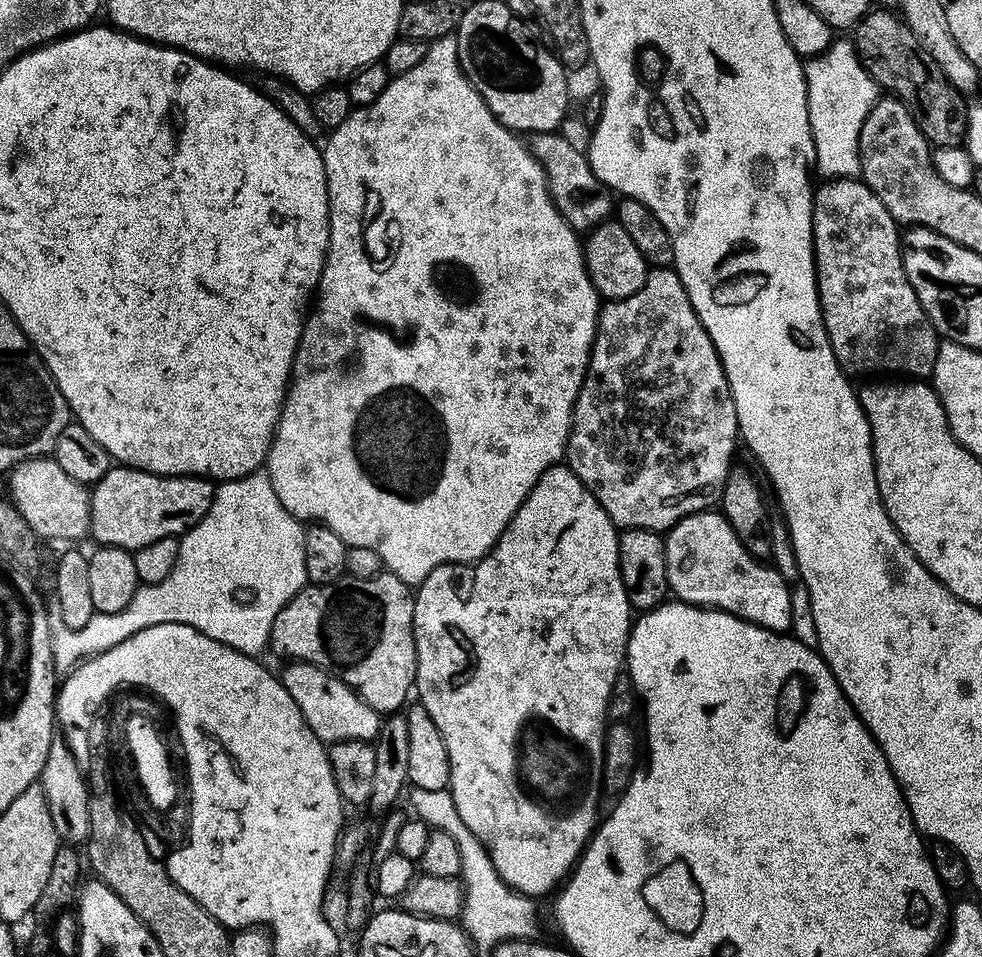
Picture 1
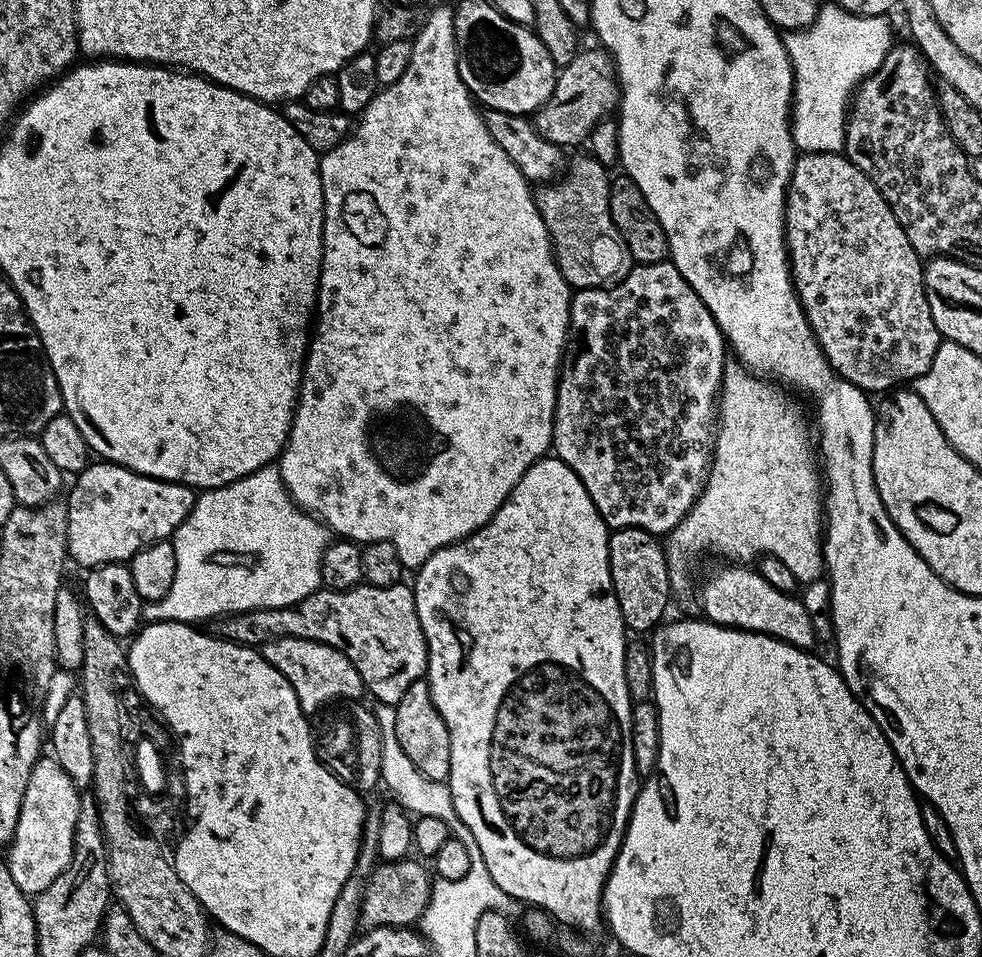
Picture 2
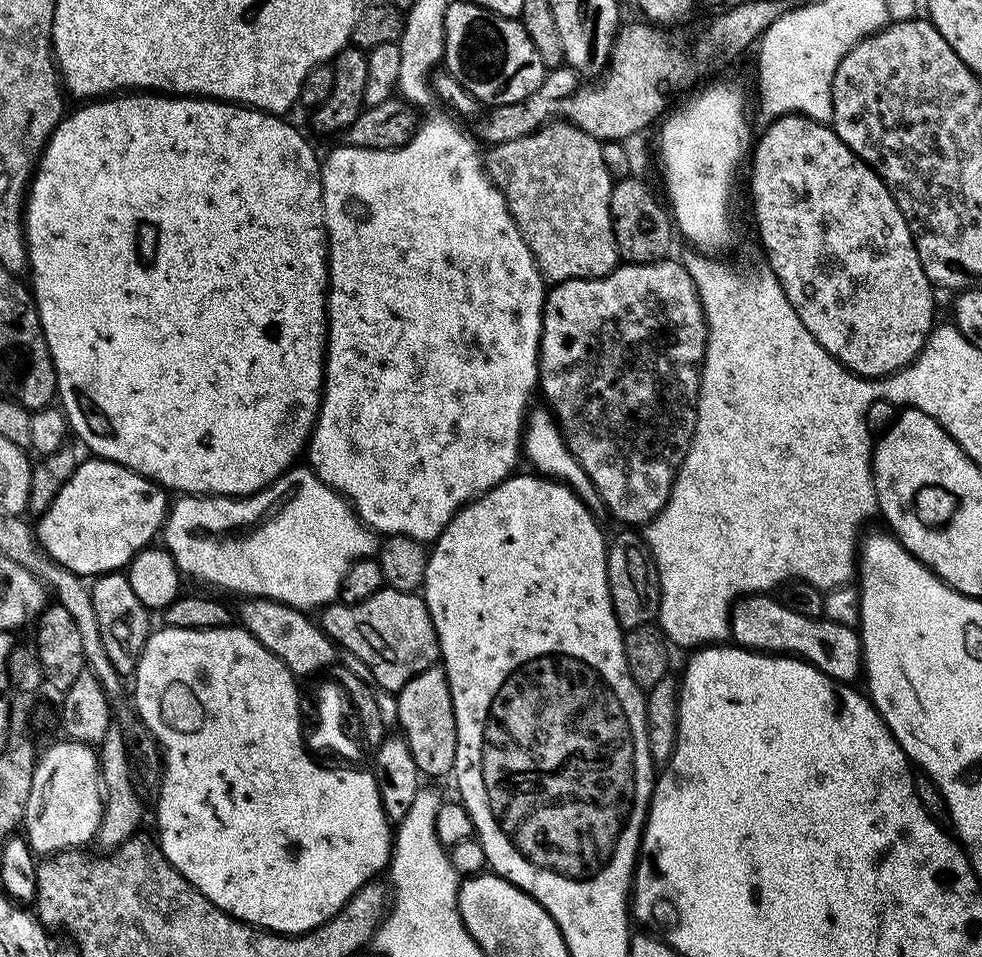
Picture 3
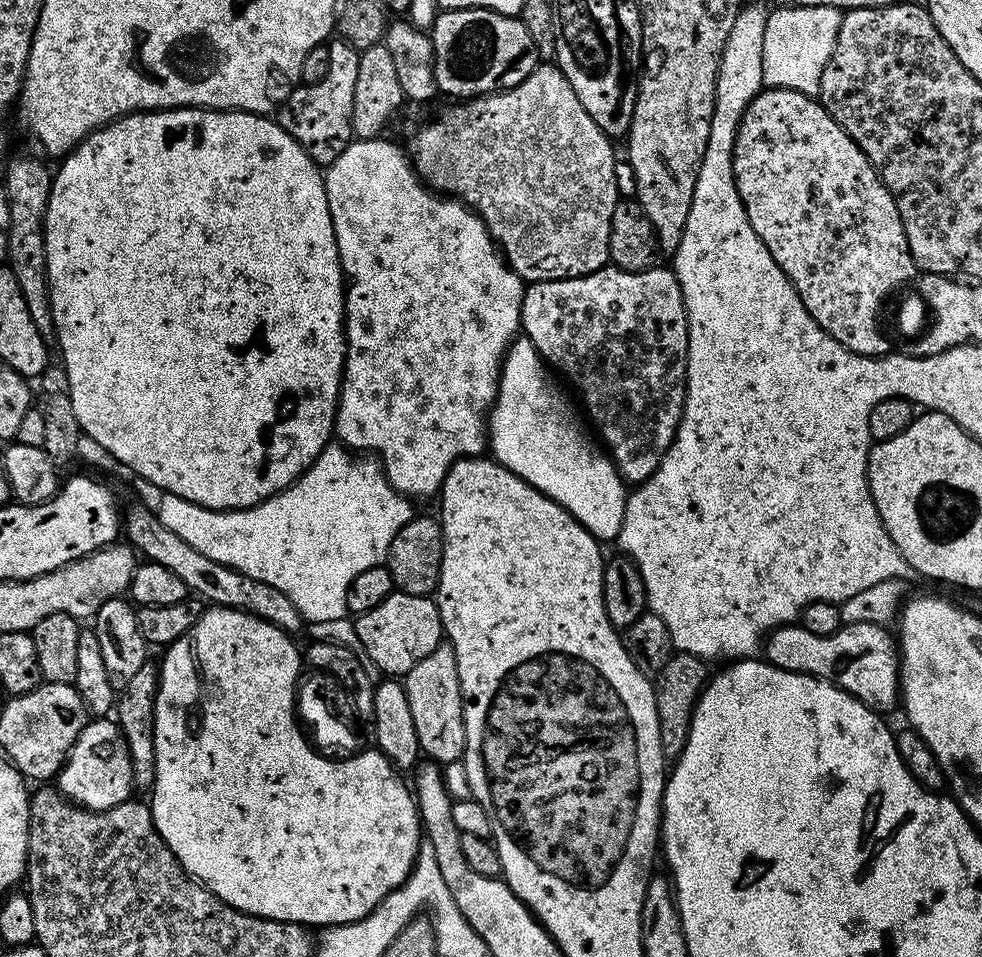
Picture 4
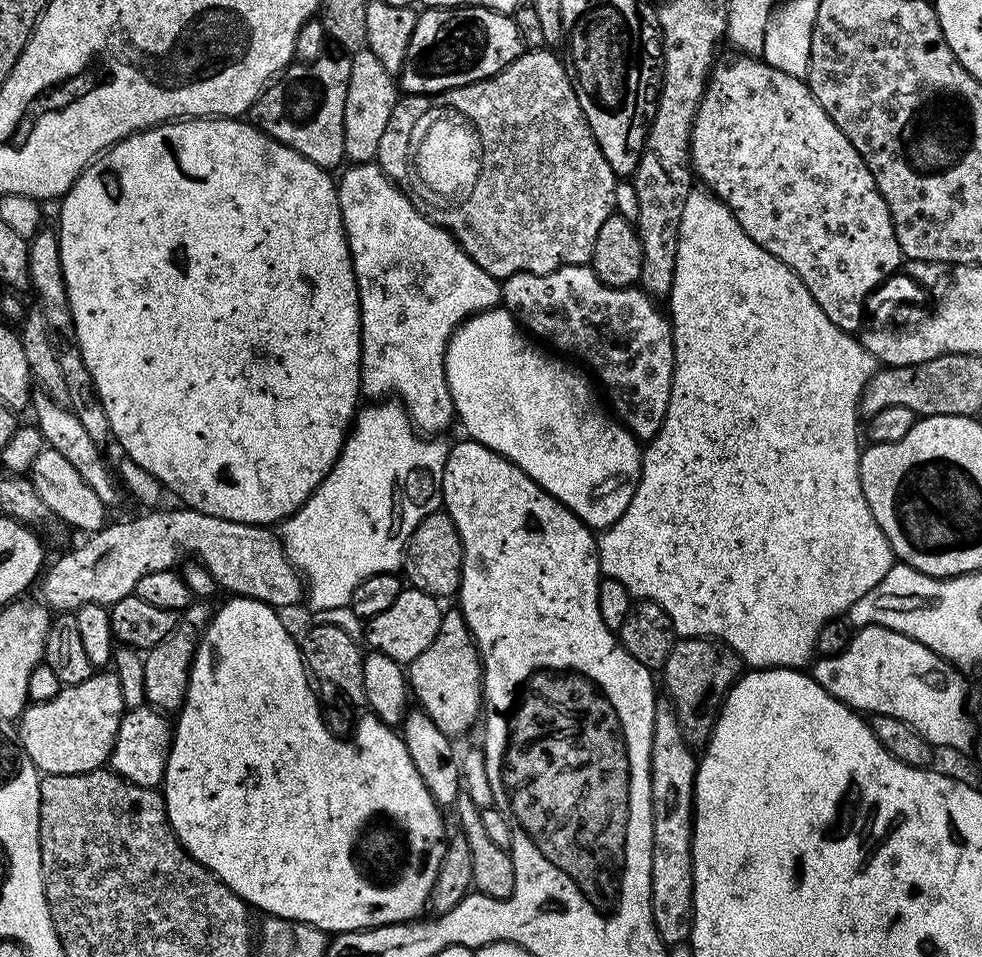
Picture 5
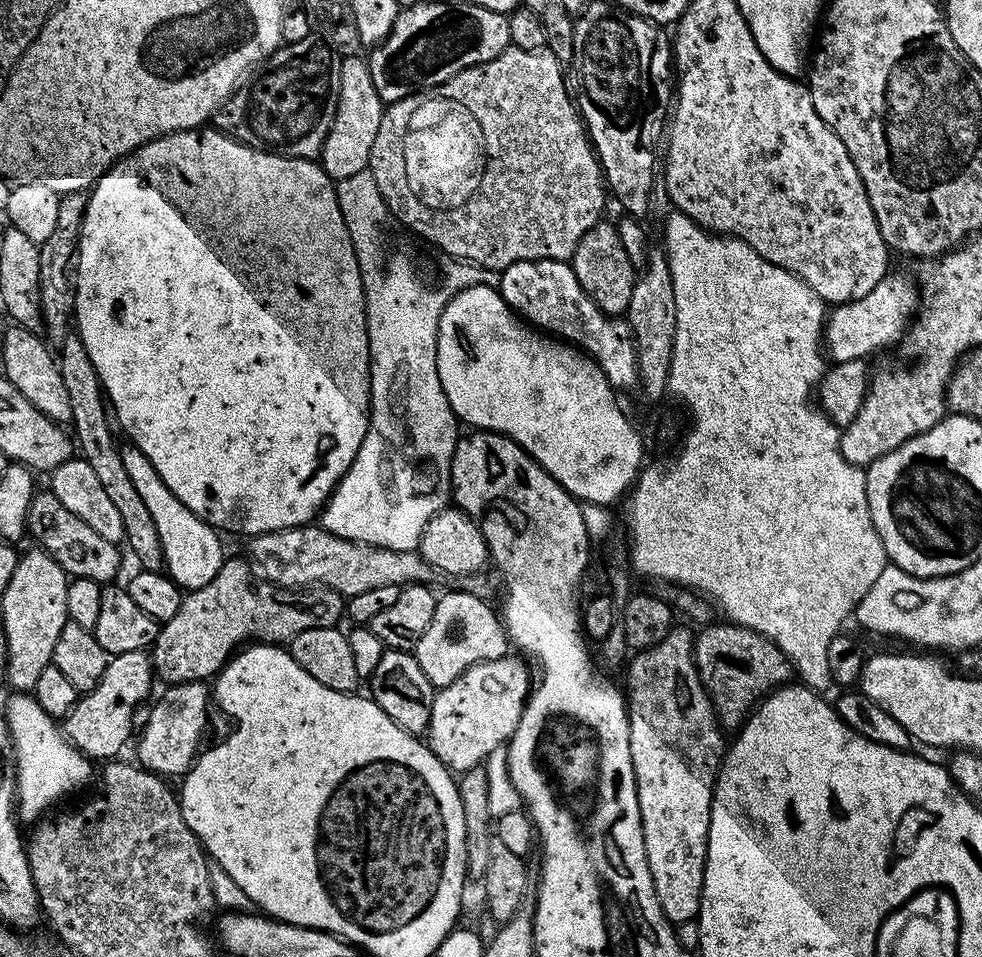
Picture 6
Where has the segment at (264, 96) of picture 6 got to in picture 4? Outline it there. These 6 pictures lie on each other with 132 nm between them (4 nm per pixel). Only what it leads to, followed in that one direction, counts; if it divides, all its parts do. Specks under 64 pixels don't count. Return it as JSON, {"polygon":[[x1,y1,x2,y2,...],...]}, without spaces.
{"polygon":[[336,38,330,44,330,70,322,82,304,84,292,93,278,109,278,123,290,134,315,164,333,164,352,143,352,115,354,114,354,86,358,79,358,62,361,49]]}

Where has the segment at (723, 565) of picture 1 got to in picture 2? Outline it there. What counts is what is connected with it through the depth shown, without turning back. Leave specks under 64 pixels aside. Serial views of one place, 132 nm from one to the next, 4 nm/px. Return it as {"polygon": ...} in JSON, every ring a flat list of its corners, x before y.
{"polygon":[[728,566,725,572,714,573,700,592,700,602,704,606,703,615,723,628,741,628,743,632,773,636,775,640,805,650,817,643,812,615,806,610,803,599,791,592,774,590,755,567]]}

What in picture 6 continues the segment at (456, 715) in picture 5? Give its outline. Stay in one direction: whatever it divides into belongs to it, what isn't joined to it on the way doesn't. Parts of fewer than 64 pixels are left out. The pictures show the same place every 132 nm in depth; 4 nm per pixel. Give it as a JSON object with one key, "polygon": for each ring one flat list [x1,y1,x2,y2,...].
{"polygon":[[471,590,448,592,437,599,434,618,430,618,426,634,422,634,414,649,418,666,422,666,422,674,426,674,433,689,450,686,450,682,454,682,454,678,461,676,470,666,509,655,510,641,503,619,488,602]]}

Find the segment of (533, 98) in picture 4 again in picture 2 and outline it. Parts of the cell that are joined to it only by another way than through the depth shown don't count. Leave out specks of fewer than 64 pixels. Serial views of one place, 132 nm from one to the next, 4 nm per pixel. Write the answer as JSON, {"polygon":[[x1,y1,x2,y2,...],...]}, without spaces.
{"polygon":[[591,154,583,155,578,157,573,164,571,161,559,179,541,187,544,189,535,193,536,205,552,239,556,265,559,266,560,273,566,278,568,285,574,290,608,288,612,284,622,282,626,274,632,272,634,261,630,250,626,250,626,242,622,242,622,234,618,234,618,226,614,226,614,218,610,218,609,169,602,167]]}

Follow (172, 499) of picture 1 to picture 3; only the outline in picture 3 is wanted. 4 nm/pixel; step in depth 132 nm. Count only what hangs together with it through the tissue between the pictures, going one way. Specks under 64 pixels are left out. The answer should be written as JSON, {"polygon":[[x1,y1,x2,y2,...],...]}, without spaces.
{"polygon":[[99,458,81,459,76,465,74,474,70,478,70,482,66,482,66,486,62,486,62,490,58,490,58,498,54,498,54,502,50,502,50,506,44,512,39,513,38,519,35,521,34,531,36,539,39,540,40,545,44,547,44,552,50,558,54,558,62,566,66,566,66,570,70,570,73,574,81,578,95,578,103,576,106,572,118,572,127,569,128,563,134,559,136,555,141,552,143,548,149,547,153,543,152,540,161,535,164,527,164,521,168,514,170,507,169,493,160,485,152,480,147,480,144,476,139,476,138,473,130,471,126,466,115,464,113,460,102,460]]}

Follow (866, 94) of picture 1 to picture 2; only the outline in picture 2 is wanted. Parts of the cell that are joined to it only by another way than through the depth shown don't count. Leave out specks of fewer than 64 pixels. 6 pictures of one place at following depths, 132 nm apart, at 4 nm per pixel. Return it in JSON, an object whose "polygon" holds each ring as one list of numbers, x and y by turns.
{"polygon":[[828,2,810,22,810,26,789,31,783,37,788,57,792,63,792,140,801,153,839,152,844,150,844,130,848,122,850,97,860,81,865,80,886,58,894,46,892,24,888,16,859,16]]}

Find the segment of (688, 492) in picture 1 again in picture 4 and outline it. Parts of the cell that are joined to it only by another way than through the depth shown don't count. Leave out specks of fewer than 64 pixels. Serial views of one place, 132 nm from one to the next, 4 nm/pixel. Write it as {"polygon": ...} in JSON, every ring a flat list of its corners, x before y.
{"polygon":[[605,266,594,274,586,274,569,280,538,280,525,287,522,310,520,311,520,327,523,335,527,336,528,341,538,350,538,354,544,360,545,365,551,366,553,369,556,367,557,370,555,369,555,371,561,377,564,375,580,391,580,396,584,399,584,408,588,411,589,418,596,423,601,438,604,439,605,445,603,444,603,447,606,449,607,455,612,457,612,462,620,471,621,478,632,486,645,484,650,478,650,474,654,474,654,470,658,470,666,450,674,442,684,409,686,354,688,353,686,306,675,271,668,266,660,267,653,266,646,269,645,272,627,272,615,266]]}

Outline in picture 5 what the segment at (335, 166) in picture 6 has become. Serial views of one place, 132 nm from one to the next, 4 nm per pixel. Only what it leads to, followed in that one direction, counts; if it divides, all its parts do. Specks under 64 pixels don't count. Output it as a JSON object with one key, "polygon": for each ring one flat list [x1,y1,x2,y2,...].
{"polygon":[[364,47,351,53,350,82,346,86,346,114,344,115,344,158,352,164,370,164,376,160,382,133,394,114,398,99,398,84,393,73,378,62,378,58]]}

